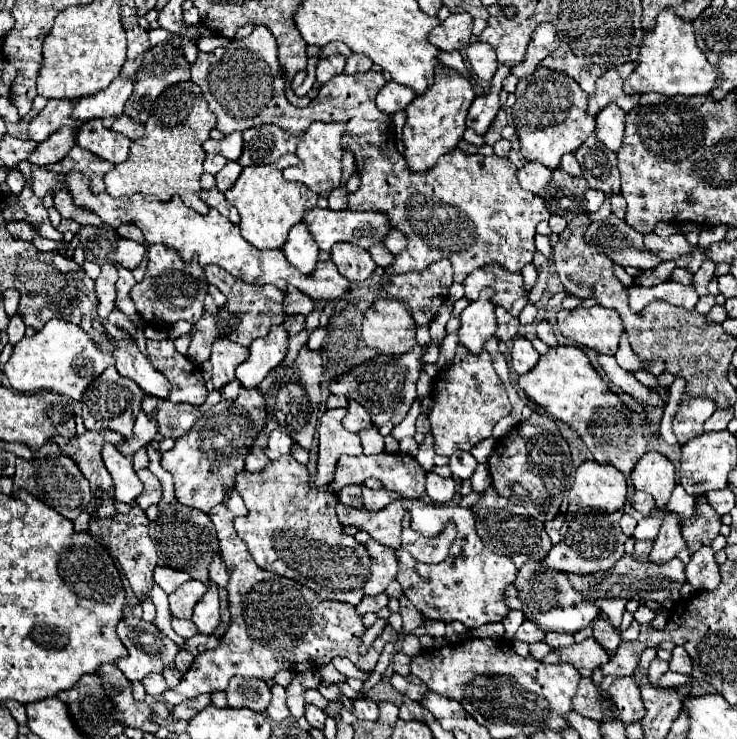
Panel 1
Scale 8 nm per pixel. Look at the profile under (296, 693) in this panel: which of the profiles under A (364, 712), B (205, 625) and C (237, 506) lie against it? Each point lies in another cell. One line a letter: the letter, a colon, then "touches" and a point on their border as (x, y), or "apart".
A: apart
B: apart
C: touches (305, 671)

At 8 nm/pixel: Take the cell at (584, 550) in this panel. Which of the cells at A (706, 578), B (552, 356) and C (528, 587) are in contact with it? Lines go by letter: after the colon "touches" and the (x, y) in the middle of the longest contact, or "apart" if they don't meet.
A: apart
B: touches (611, 463)
C: touches (551, 568)

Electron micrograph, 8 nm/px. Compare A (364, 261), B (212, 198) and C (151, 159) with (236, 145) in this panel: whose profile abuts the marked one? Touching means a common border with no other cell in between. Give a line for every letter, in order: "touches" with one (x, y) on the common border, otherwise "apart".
A: apart
B: apart
C: touches (202, 145)

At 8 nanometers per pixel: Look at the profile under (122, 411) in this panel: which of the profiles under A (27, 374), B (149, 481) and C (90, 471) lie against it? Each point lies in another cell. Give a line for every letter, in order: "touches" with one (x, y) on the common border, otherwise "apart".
A: touches (94, 379)
B: apart
C: touches (110, 430)

